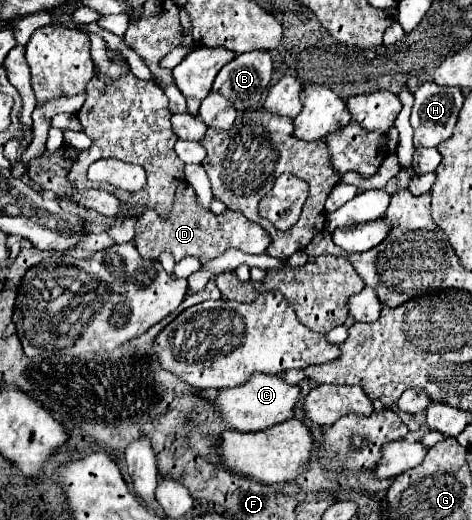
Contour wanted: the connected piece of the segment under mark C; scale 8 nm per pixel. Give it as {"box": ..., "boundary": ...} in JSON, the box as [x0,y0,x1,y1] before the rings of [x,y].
{"box":[213,373,301,431],"boundary":[[[257,373],[243,387],[223,389],[213,401],[213,407],[223,415],[225,423],[229,423],[237,431],[263,431],[271,425],[289,421],[295,415],[295,405],[299,403],[301,387],[283,381],[279,375],[263,375]]]}

